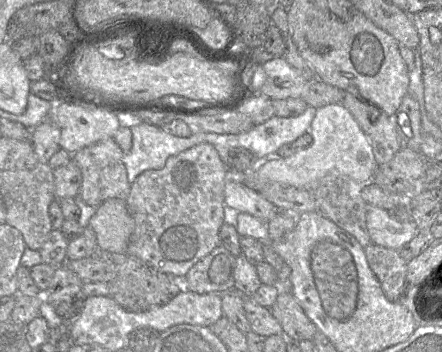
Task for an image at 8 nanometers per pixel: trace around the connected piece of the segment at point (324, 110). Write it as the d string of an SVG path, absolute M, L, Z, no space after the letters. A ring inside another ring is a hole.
M342 104L317 108L309 133L313 137L310 147L297 151L290 157L274 156L259 162L254 169L255 175L306 190L328 175L347 176L361 184L372 181L378 166L372 145L353 115Z

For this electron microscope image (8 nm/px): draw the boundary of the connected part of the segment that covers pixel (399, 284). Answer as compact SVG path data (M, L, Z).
M373 244L365 247L369 267L380 282L385 296L399 301L406 287L407 261L398 250Z

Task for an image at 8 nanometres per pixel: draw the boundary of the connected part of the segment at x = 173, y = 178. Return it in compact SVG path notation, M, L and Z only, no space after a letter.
M209 143L170 156L161 169L139 174L125 200L135 222L126 253L183 279L199 260L221 245L219 230L225 223L224 189L229 178L228 167Z

